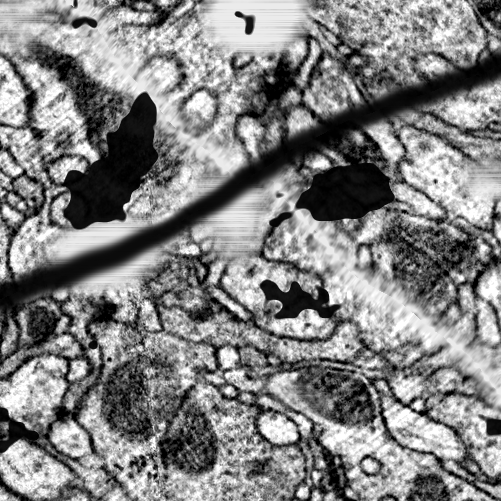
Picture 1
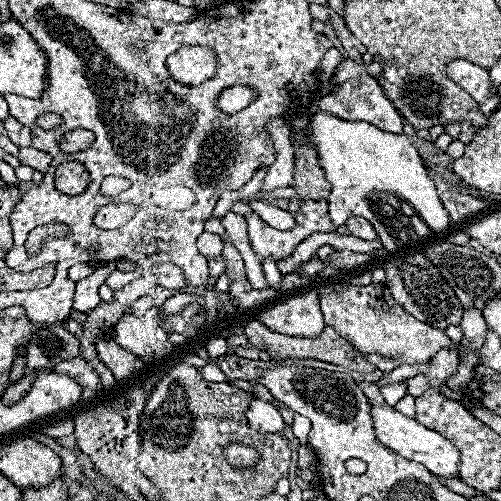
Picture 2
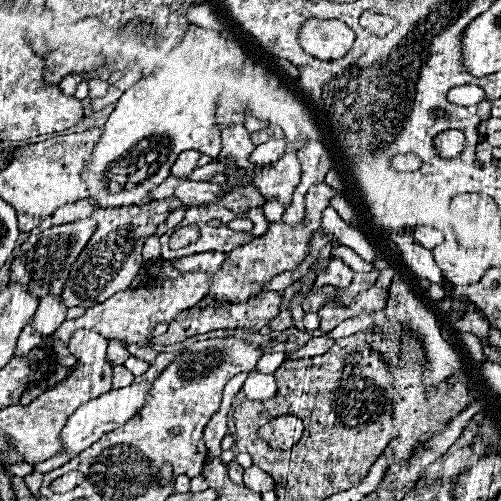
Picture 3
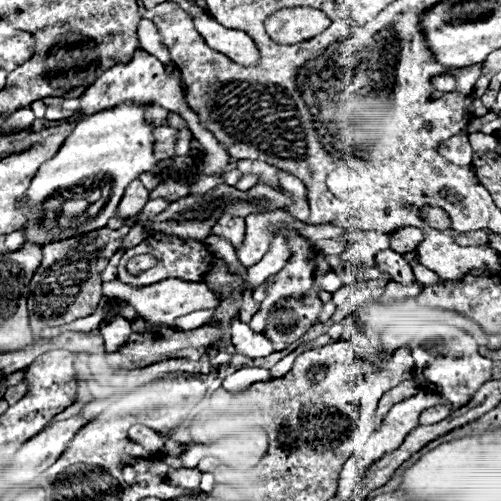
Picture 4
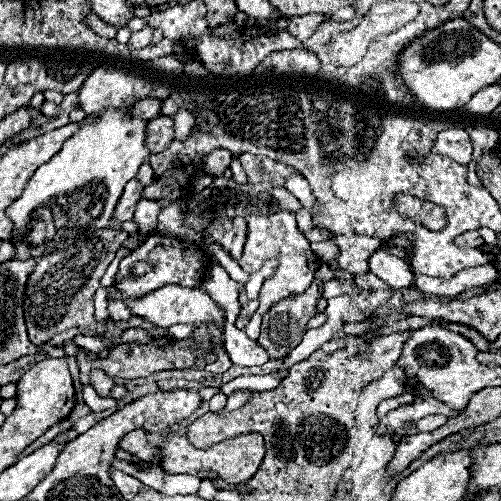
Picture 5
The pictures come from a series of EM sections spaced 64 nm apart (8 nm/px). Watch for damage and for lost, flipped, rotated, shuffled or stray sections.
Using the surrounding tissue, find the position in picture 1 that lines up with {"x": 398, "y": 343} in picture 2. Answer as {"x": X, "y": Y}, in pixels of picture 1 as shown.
{"x": 411, "y": 339}

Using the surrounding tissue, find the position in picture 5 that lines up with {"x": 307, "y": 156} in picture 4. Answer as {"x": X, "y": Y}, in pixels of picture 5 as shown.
{"x": 308, "y": 152}

